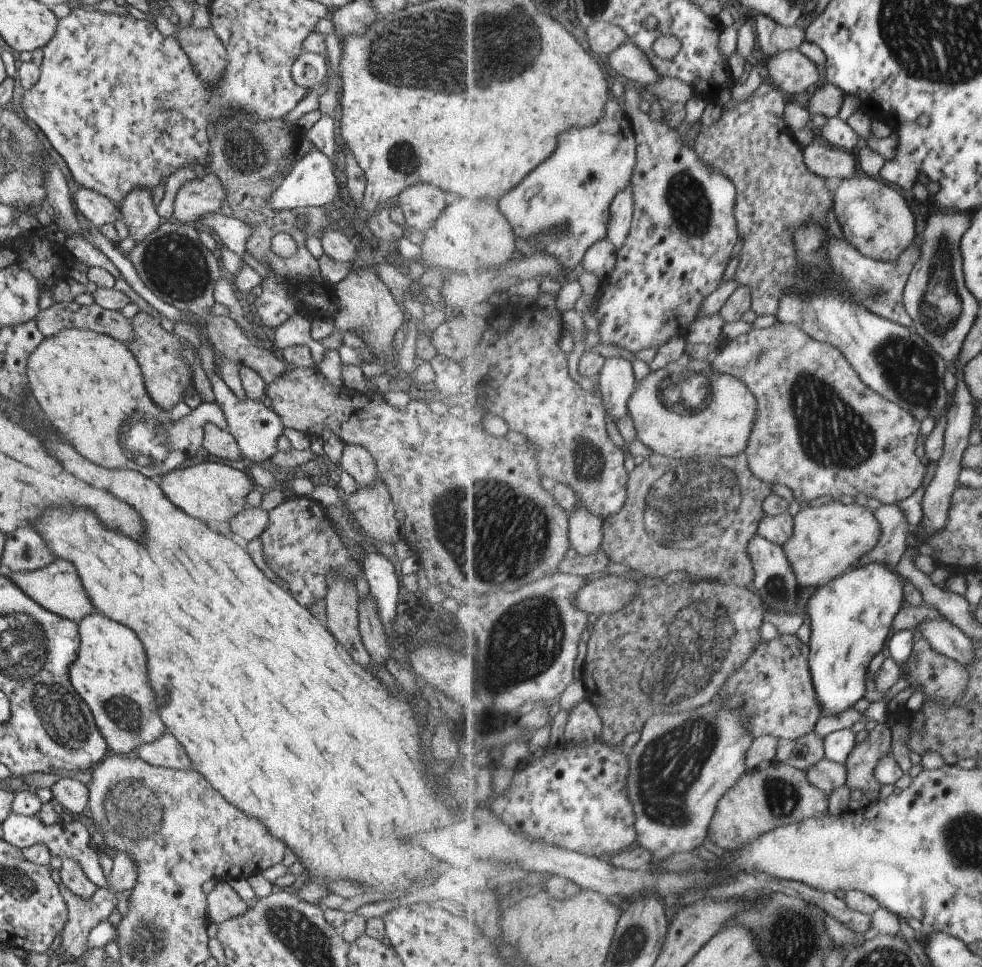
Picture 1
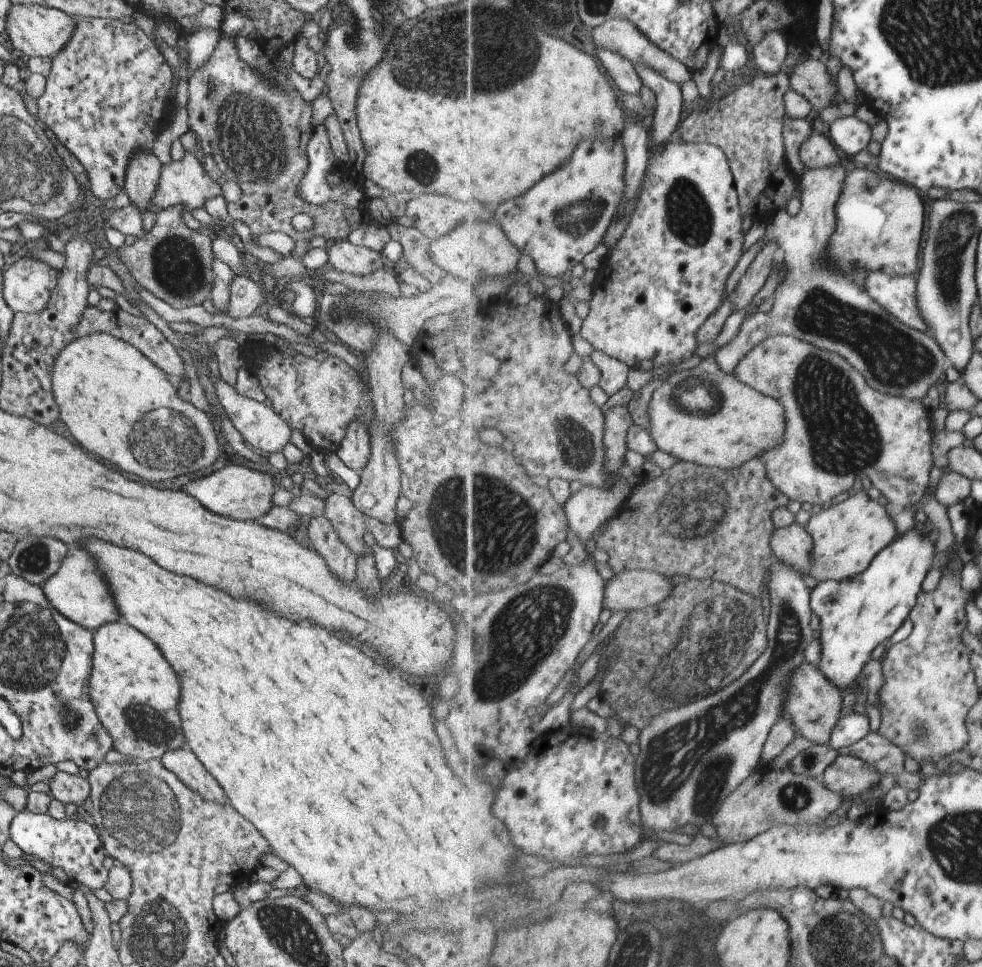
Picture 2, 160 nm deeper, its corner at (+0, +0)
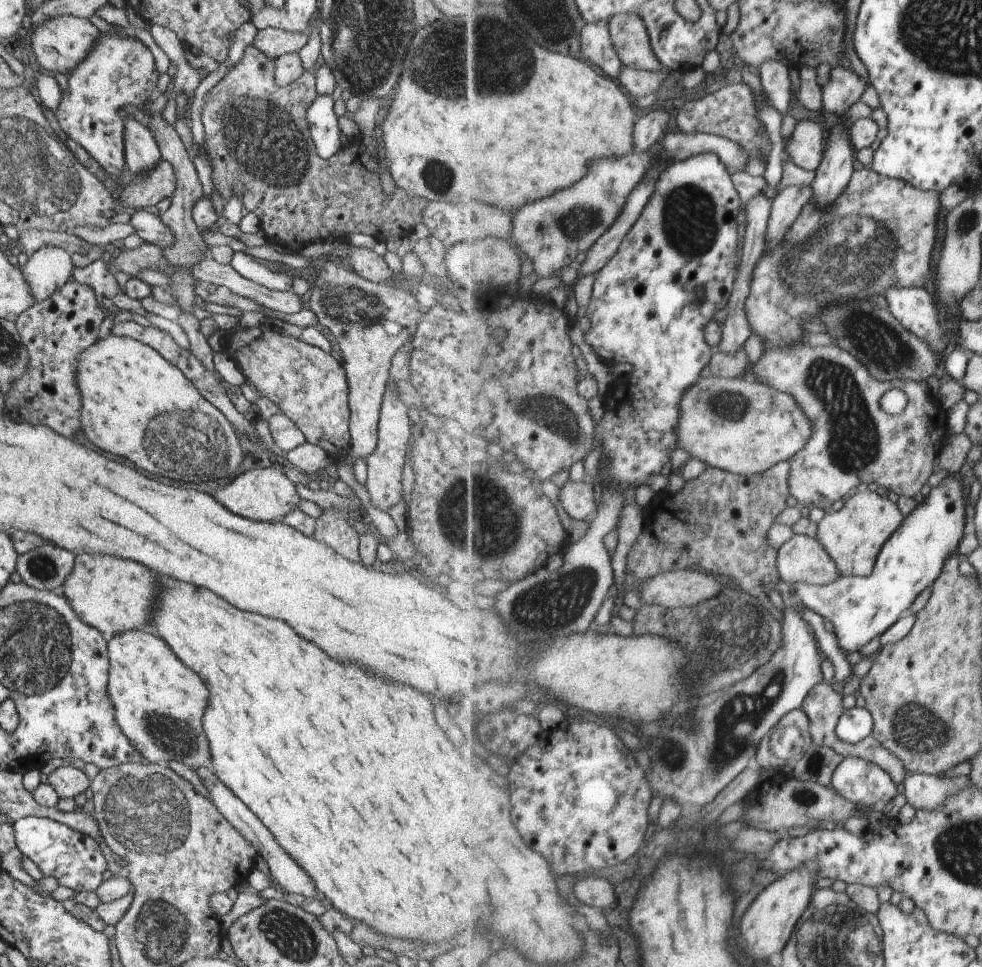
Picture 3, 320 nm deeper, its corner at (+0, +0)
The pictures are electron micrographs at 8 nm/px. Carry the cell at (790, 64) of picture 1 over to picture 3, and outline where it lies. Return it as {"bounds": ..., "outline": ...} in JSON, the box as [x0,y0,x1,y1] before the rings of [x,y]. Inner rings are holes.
{"bounds":[822,65,870,115],"outline":[[[841,65],[832,67],[830,80],[822,88],[825,110],[845,115],[853,104],[859,102],[869,84],[870,81],[859,78],[853,69]]]}

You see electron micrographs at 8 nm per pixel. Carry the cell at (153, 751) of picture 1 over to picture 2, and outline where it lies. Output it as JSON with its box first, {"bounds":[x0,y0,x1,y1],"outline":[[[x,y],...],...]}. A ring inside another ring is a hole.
{"bounds":[159,747,229,805],"outline":[[[187,747],[176,751],[167,751],[159,758],[167,770],[182,780],[191,790],[200,794],[205,800],[218,804],[229,805],[223,789],[217,781],[206,772],[199,759]]]}

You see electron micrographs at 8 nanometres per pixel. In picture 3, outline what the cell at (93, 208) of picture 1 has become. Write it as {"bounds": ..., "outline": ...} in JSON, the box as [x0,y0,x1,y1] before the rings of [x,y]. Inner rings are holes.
{"bounds":[129,210,173,248],"outline":[[[135,210],[131,214],[129,224],[144,242],[157,244],[159,248],[173,246],[173,232],[159,220],[158,216],[153,216],[144,210]]]}

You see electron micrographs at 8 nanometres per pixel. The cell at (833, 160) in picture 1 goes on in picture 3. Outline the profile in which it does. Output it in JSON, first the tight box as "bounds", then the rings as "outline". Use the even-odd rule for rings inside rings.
{"bounds":[785,119,826,171],"outline":[[[808,119],[797,121],[792,135],[785,140],[785,147],[789,160],[805,170],[816,171],[826,151],[821,126]]]}

